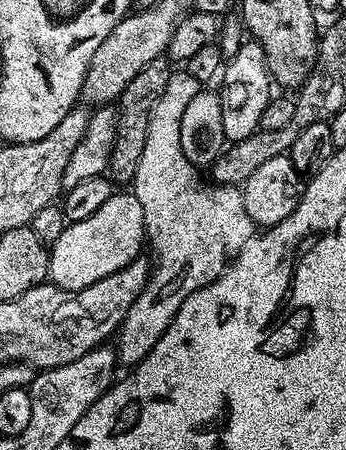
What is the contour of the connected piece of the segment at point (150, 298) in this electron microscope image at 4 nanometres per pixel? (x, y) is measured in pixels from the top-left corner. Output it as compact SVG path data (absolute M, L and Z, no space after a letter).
M173 71L166 90L162 90L162 98L158 98L150 114L150 126L146 130L146 150L142 150L142 158L138 158L136 177L130 181L131 191L138 202L142 202L144 230L150 241L150 248L152 244L151 255L155 260L152 274L148 277L142 294L138 294L134 306L130 306L118 329L118 360L121 365L135 366L142 358L146 358L146 354L154 350L154 342L158 342L158 338L162 338L162 334L170 326L174 314L178 314L182 302L186 302L190 294L202 290L202 286L217 280L242 250L242 246L246 246L246 242L250 242L254 235L252 219L250 214L246 214L243 191L236 186L200 184L196 177L197 165L188 159L180 145L182 114L186 106L190 106L190 98L201 91L202 86L188 71Z

